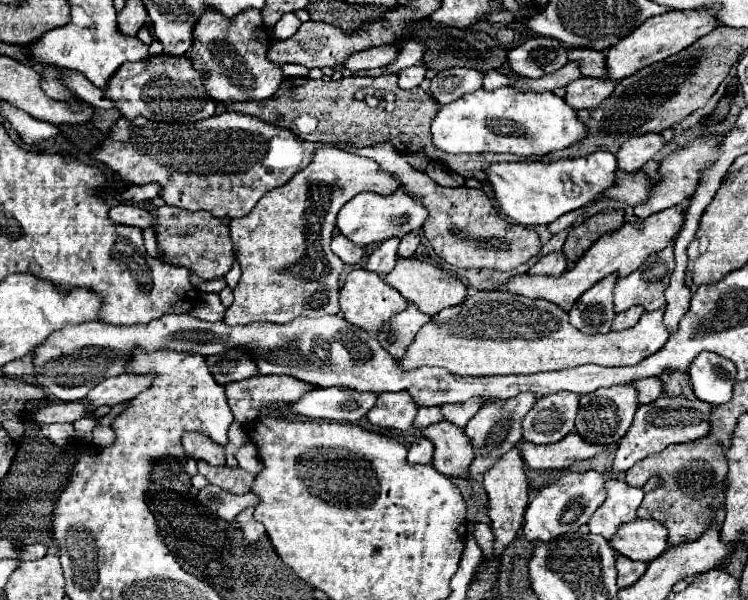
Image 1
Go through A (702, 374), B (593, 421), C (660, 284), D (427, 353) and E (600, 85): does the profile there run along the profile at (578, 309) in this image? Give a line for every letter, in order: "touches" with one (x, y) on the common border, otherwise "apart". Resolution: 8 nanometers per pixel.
A: apart
B: apart
C: touches (612, 296)
D: touches (583, 331)
E: apart

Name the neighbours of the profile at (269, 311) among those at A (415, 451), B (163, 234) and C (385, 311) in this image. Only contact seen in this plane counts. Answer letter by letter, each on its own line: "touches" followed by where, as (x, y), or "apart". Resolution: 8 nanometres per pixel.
A: apart
B: touches (230, 237)
C: touches (338, 297)

